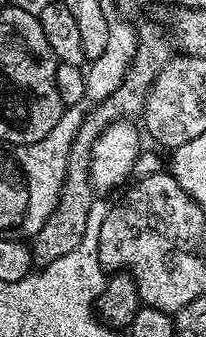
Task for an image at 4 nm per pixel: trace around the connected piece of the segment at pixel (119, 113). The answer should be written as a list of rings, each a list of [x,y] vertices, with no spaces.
[[[137,28],[134,59],[130,63],[130,71],[126,71],[126,79],[122,79],[122,87],[106,95],[106,99],[102,99],[97,105],[91,106],[84,117],[84,122],[78,127],[78,135],[74,135],[70,147],[70,155],[66,163],[66,179],[58,203],[50,219],[46,219],[42,231],[38,231],[38,235],[30,241],[32,260],[37,266],[43,267],[54,263],[54,259],[62,259],[62,255],[70,255],[70,251],[74,251],[74,247],[82,243],[82,235],[86,235],[86,219],[90,219],[90,207],[94,200],[94,190],[88,170],[92,148],[99,136],[115,121],[135,118],[135,113],[136,116],[143,114],[144,104],[154,79],[158,79],[160,72],[168,66],[174,56],[173,42],[165,34],[164,37],[156,29]]]

